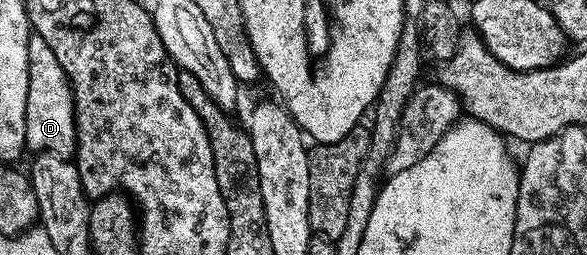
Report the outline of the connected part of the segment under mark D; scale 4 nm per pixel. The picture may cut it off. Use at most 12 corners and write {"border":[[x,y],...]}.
{"border":[[27,47],[27,135],[34,154],[77,148],[73,92],[55,51]]}

